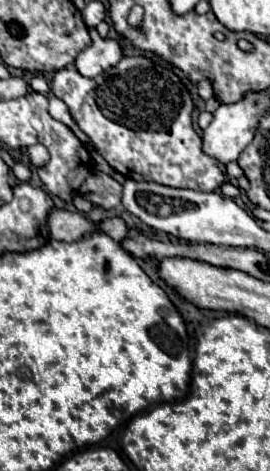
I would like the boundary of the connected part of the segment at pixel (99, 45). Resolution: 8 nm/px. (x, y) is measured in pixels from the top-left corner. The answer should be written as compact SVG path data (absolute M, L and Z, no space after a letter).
M90 30L90 38L92 38L92 46L84 48L76 56L74 68L78 70L78 74L84 74L86 78L96 78L104 70L116 66L116 62L122 58L122 50L116 40L100 38L96 30Z

